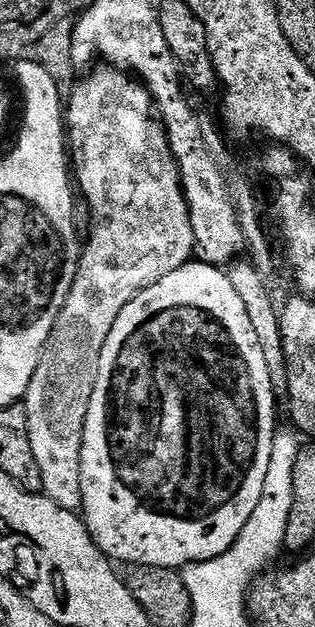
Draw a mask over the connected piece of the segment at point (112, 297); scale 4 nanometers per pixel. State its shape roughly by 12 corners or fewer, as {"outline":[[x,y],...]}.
{"outline":[[94,67],[63,119],[89,207],[25,391],[41,492],[77,512],[99,354],[194,259],[144,84]]}

